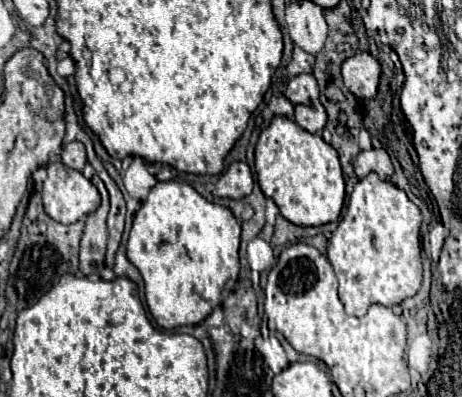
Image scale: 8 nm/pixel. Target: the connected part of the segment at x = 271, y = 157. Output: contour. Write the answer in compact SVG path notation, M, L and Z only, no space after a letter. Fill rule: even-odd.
M274 116L270 126L262 130L258 144L256 144L256 178L260 190L272 198L280 210L280 214L290 220L292 224L302 226L322 226L328 222L338 220L342 206L344 206L344 176L338 160L338 152L322 140L320 134L306 132L296 122L290 122L284 116Z

